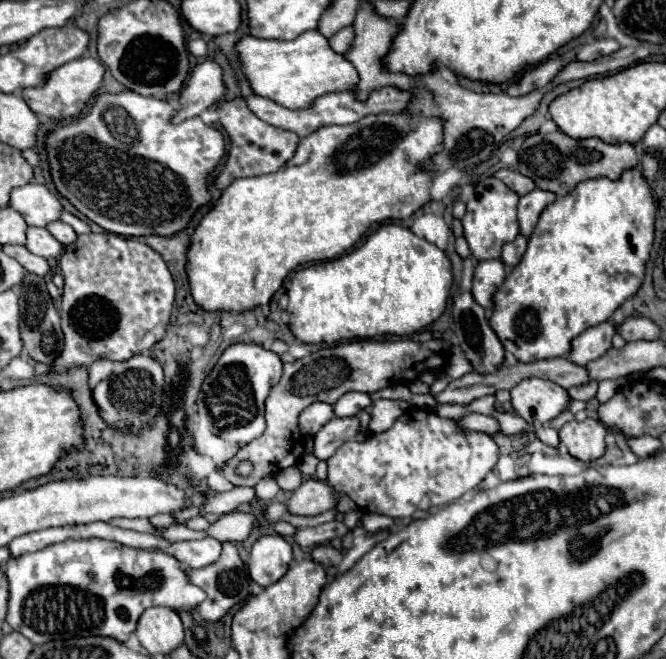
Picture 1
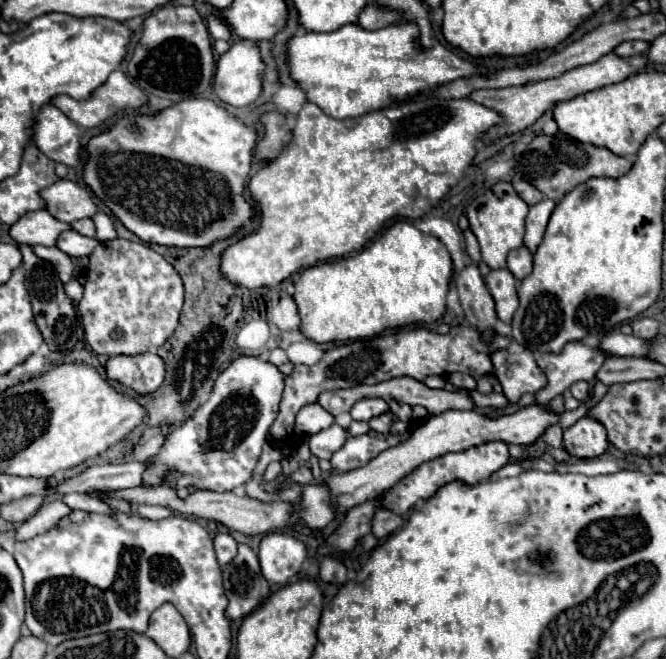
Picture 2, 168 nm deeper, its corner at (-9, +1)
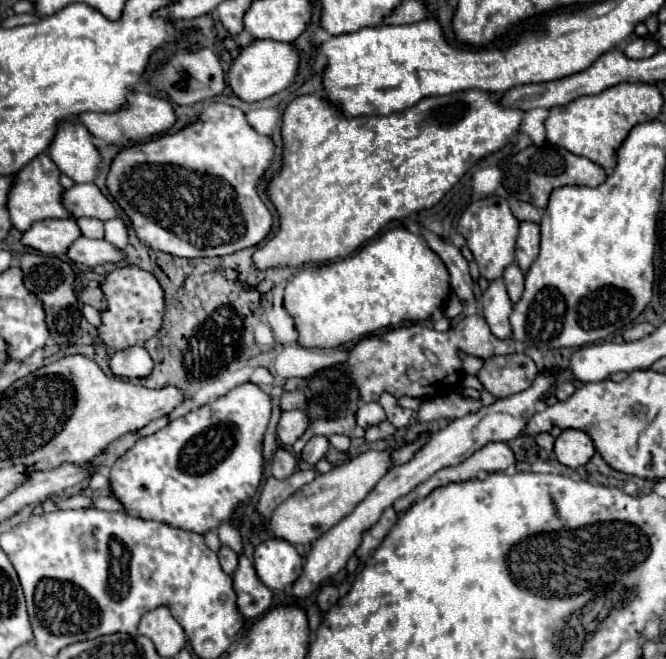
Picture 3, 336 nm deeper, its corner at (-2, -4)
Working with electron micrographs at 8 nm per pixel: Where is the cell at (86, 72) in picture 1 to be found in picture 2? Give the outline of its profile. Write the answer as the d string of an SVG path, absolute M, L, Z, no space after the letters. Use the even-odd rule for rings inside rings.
M121 70L111 72L107 84L103 84L101 88L97 88L95 94L93 94L89 100L73 100L73 98L69 98L69 96L57 96L57 98L53 100L53 104L55 104L63 114L67 114L73 122L77 122L77 124L83 126L83 128L97 128L97 126L105 124L109 118L113 118L115 114L121 114L121 112L125 112L125 110L139 110L141 106L147 106L147 102L149 102L149 100L147 100L147 96L145 96L145 92L143 92L141 88L133 86L133 84L129 82L129 78L127 78Z

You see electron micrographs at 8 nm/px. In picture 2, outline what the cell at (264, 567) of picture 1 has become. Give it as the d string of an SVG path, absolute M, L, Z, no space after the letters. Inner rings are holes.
M265 534L259 546L261 572L271 584L287 584L305 562L305 544L291 534Z

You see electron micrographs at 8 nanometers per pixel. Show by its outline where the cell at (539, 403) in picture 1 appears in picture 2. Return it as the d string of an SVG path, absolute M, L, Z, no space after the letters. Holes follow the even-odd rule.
M499 350L491 356L493 360L493 376L499 380L503 394L509 402L517 402L527 392L541 390L547 380L541 368L535 364L535 358L529 350L521 354L509 354L507 350Z

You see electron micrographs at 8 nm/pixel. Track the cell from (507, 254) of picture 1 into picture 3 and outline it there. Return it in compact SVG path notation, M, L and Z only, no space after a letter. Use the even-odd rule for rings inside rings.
M512 263L512 265L508 265L508 267L504 269L502 279L504 279L506 287L508 287L510 299L516 303L518 297L522 295L522 289L524 289L524 271L522 271L516 263Z

